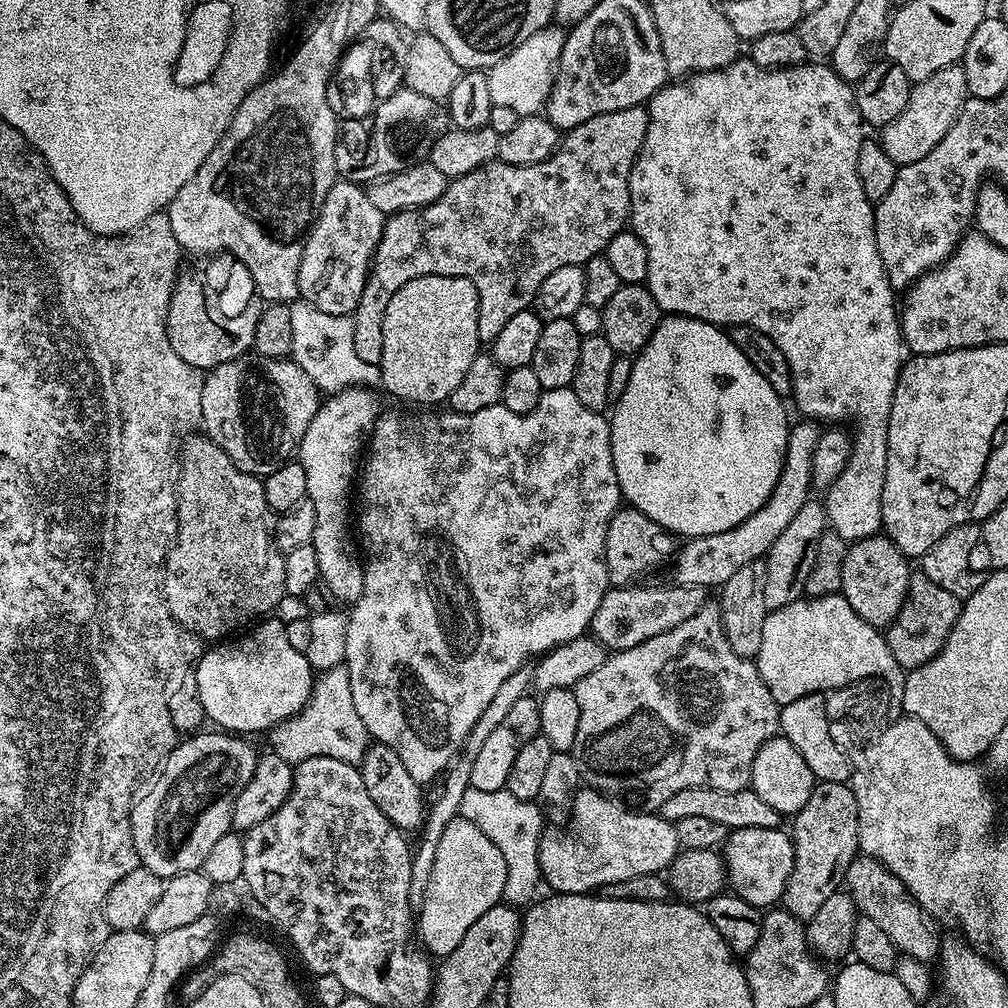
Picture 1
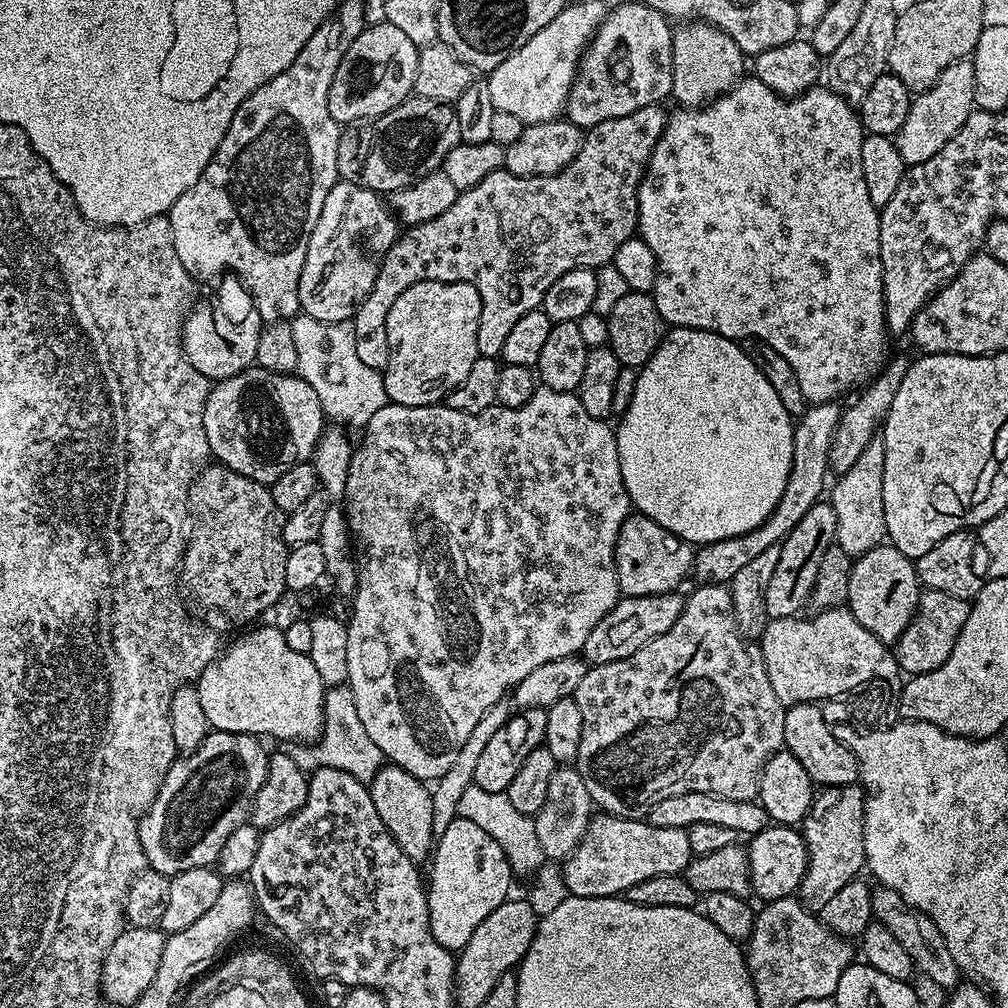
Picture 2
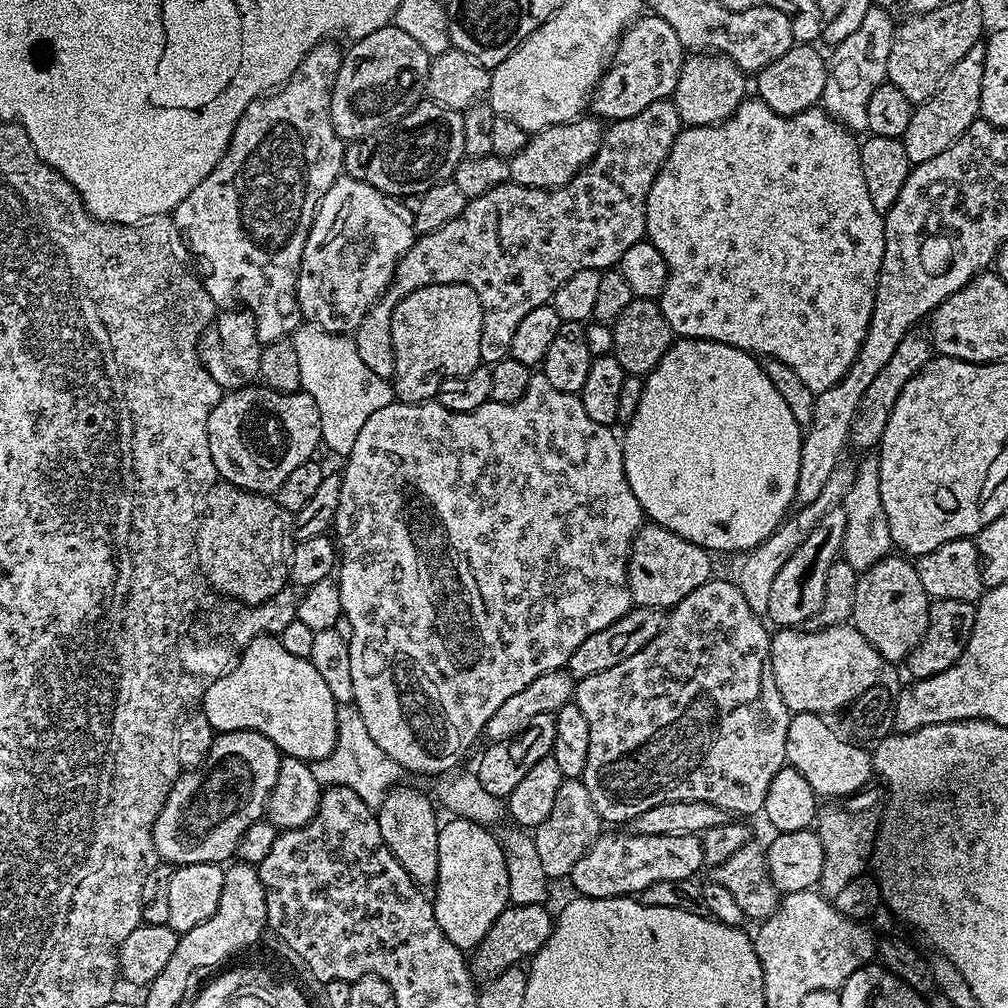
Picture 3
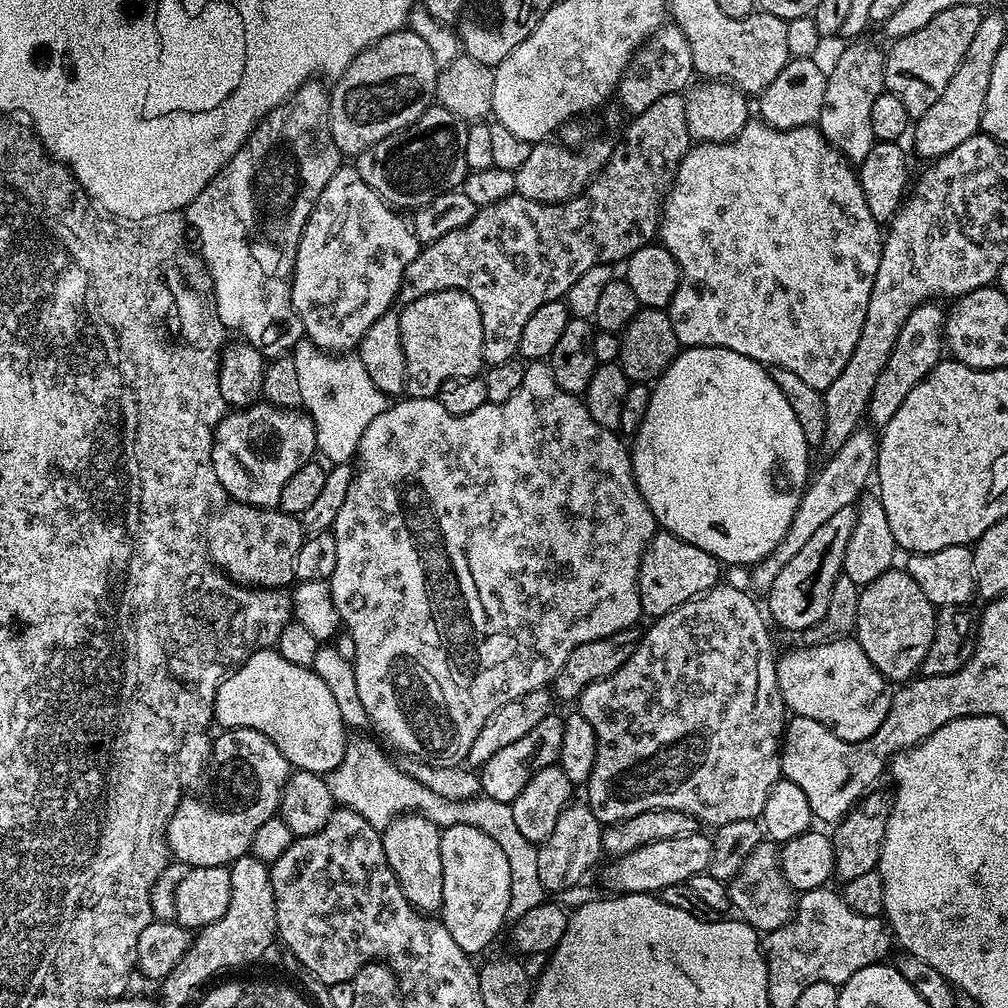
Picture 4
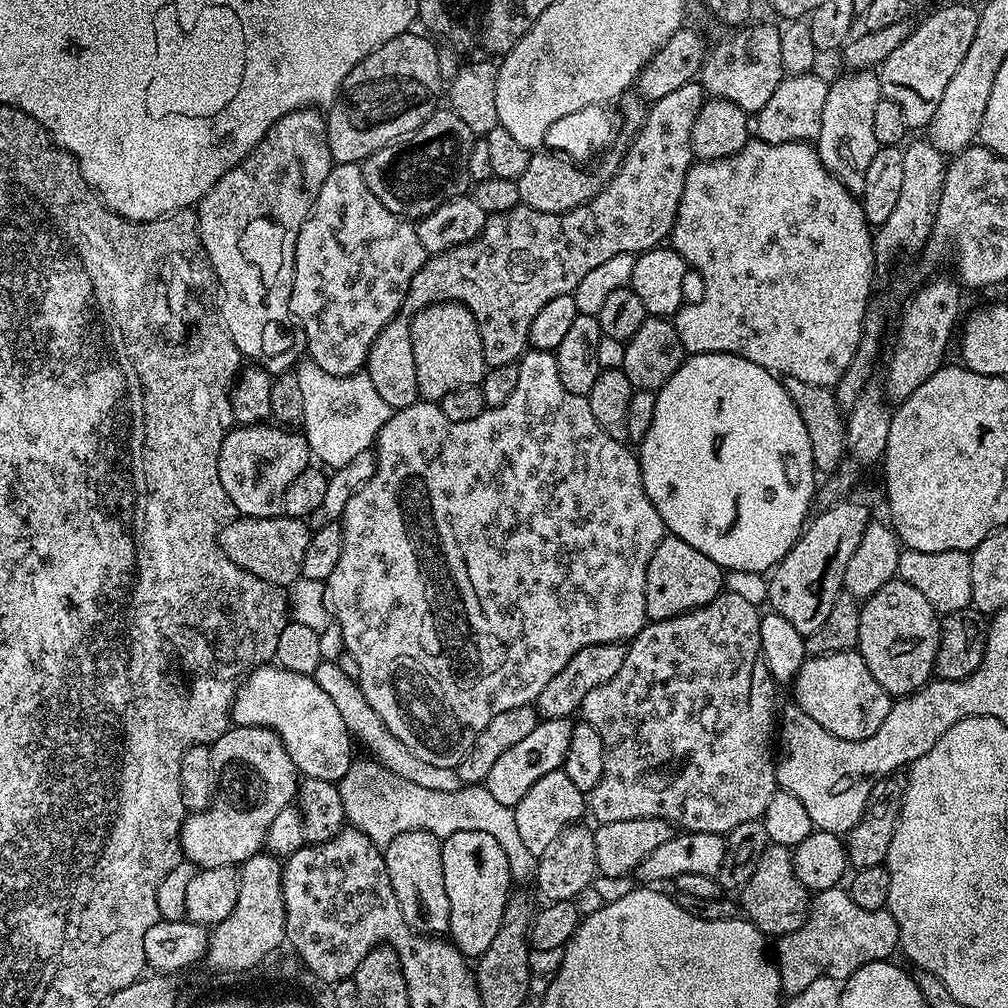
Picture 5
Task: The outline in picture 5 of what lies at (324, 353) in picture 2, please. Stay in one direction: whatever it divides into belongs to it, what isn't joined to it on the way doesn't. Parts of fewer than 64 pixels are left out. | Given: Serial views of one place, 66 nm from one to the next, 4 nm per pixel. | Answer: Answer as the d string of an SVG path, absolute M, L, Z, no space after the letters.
M310 358L301 359L294 373L303 395L304 419L302 434L308 439L308 450L316 456L325 469L335 470L346 466L357 454L369 451L376 443L376 436L386 426L394 409L382 402L374 382L370 382L367 371L361 370L353 376L326 374Z

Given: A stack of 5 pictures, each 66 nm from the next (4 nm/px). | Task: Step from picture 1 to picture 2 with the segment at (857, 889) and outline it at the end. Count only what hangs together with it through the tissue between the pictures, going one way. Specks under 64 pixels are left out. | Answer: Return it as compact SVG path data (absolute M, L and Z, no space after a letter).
M876 886L872 888L872 914L875 923L886 926L894 938L898 938L902 950L910 954L913 969L919 975L931 978L946 990L951 990L961 983L960 967L954 962L954 954L950 954L950 946L946 946L946 938L942 938L942 930L934 926L934 922L926 914L910 910L904 899L894 890Z

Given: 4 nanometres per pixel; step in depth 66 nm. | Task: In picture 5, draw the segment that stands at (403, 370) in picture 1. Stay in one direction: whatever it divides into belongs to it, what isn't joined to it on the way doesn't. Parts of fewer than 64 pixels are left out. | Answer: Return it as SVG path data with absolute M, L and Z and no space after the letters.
M444 300L411 317L408 333L414 352L416 391L424 402L439 402L450 390L478 386L486 371L484 347L474 314L465 304Z

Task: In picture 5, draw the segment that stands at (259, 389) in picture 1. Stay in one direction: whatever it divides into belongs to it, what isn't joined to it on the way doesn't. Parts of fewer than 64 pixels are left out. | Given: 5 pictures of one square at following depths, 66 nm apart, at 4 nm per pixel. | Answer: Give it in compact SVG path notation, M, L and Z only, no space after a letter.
M272 422L263 424L241 424L225 432L224 441L218 454L218 478L220 479L221 493L237 508L240 516L254 518L270 518L279 516L284 510L284 495L286 486L302 474L302 470L310 467L310 453L308 439L296 430L277 426Z

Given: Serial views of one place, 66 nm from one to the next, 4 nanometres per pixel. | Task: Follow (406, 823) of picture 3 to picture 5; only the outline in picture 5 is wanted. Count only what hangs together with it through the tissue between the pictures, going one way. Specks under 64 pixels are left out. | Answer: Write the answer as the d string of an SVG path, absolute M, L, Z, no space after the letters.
M414 831L398 834L388 845L382 848L386 870L390 874L390 886L394 886L394 898L398 898L398 906L402 918L413 932L439 937L447 933L450 926L450 898L446 898L446 878L442 866L441 837L426 831Z

